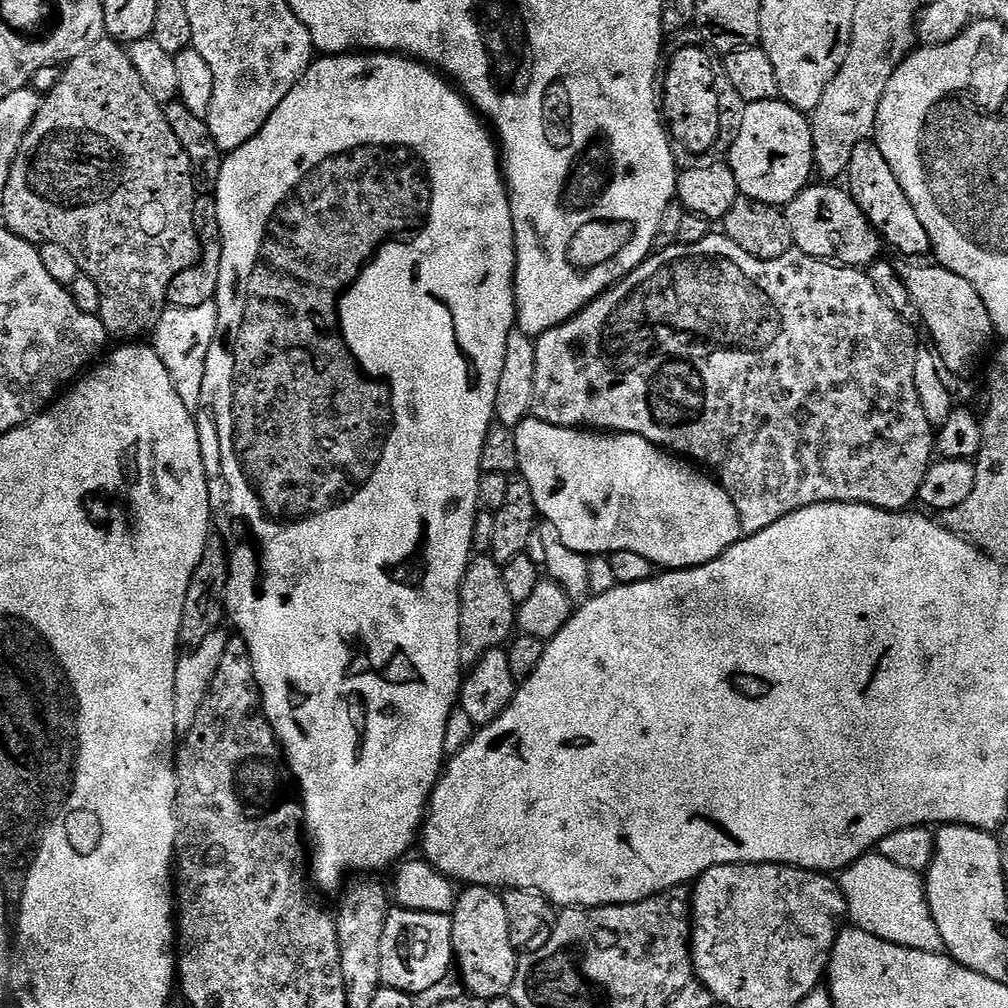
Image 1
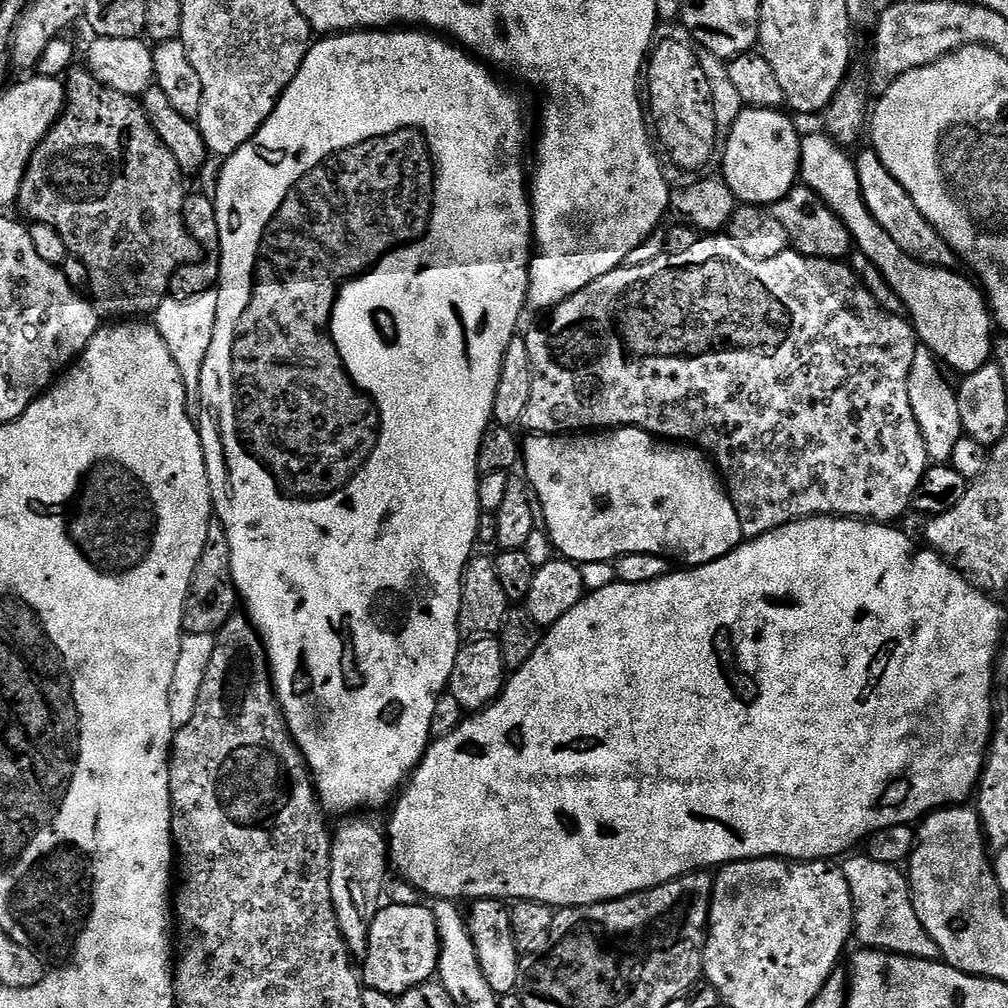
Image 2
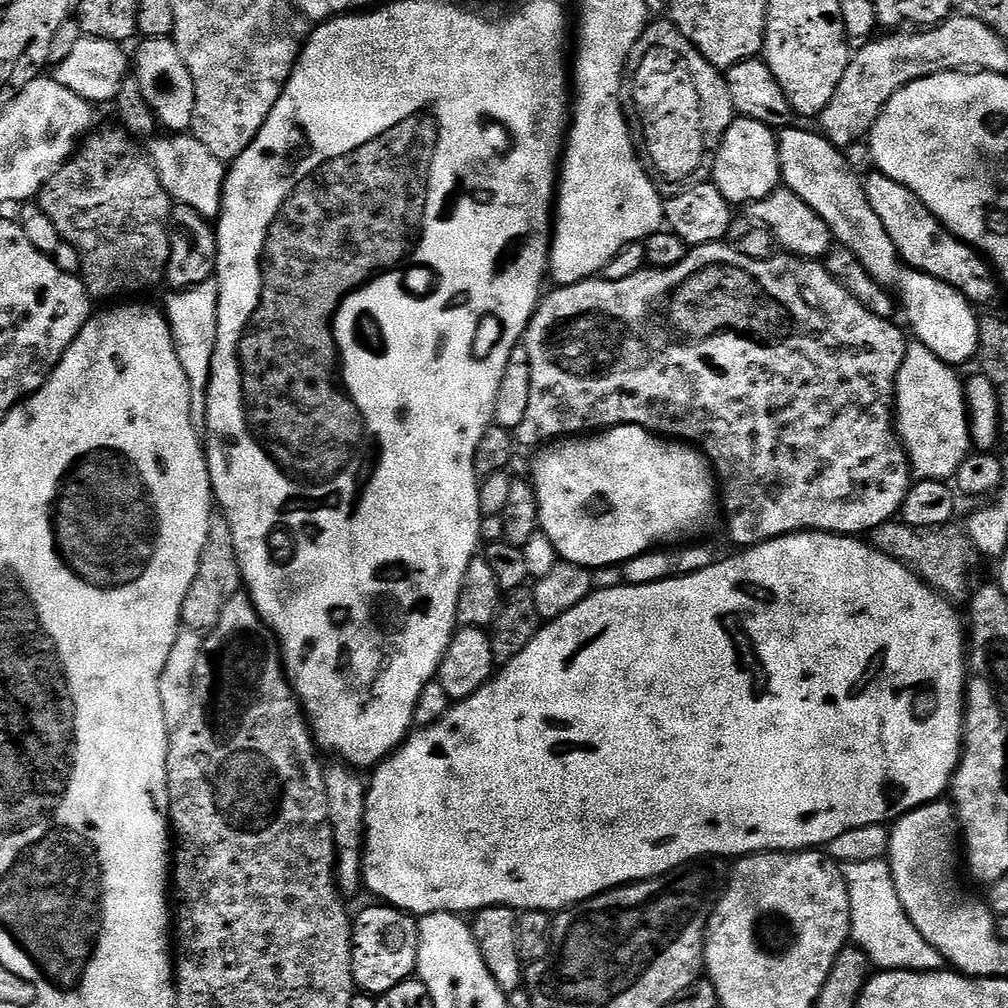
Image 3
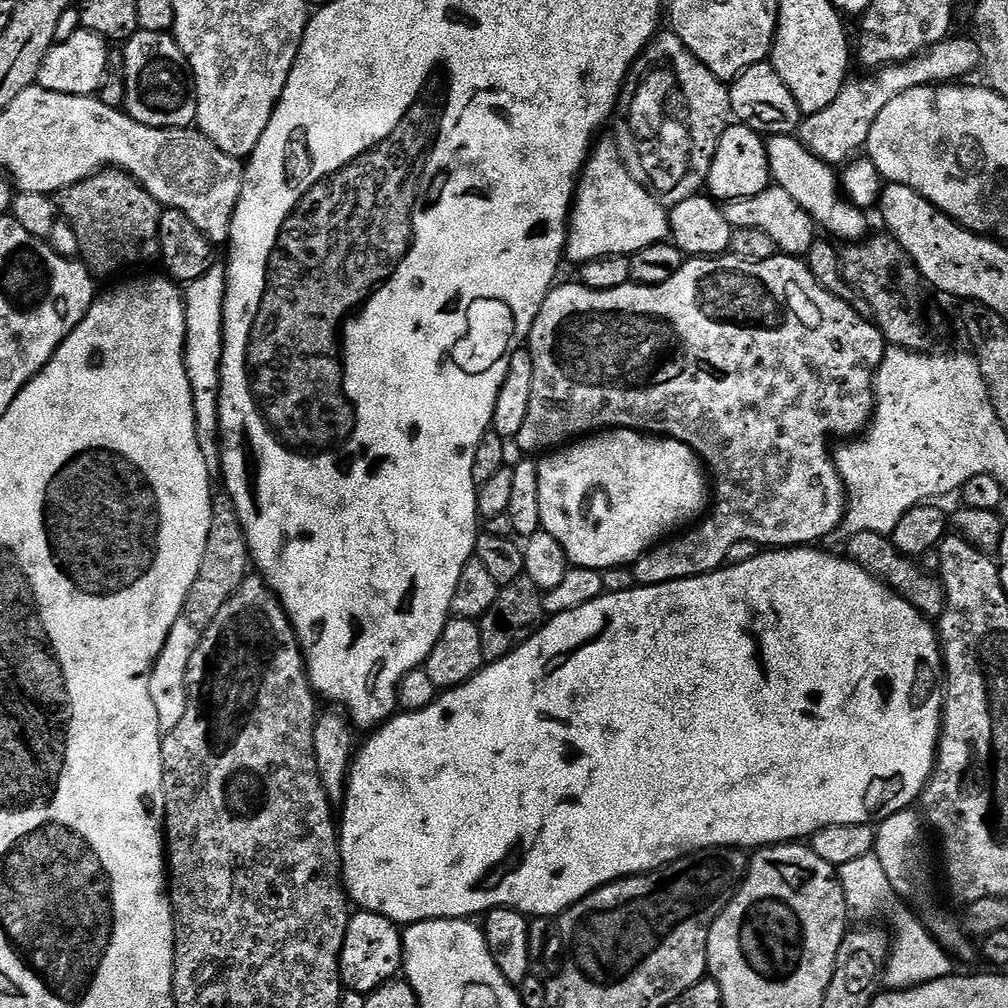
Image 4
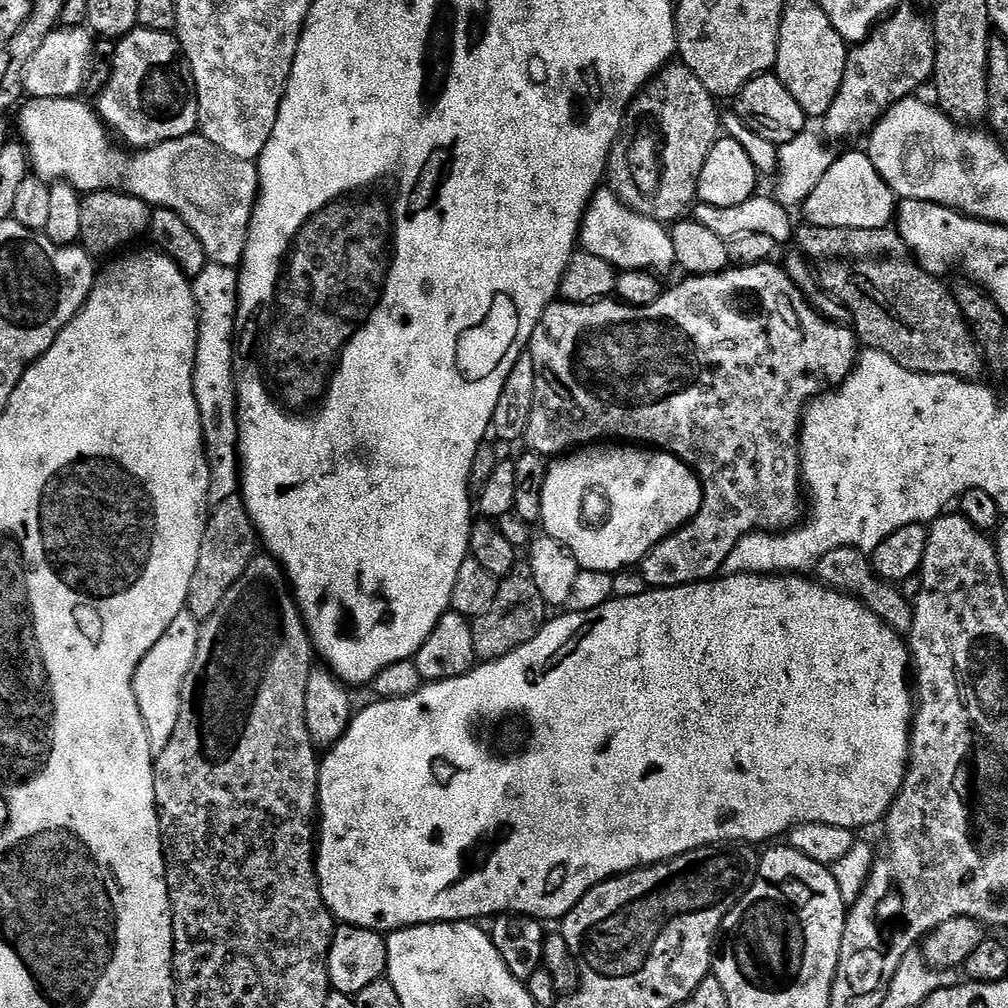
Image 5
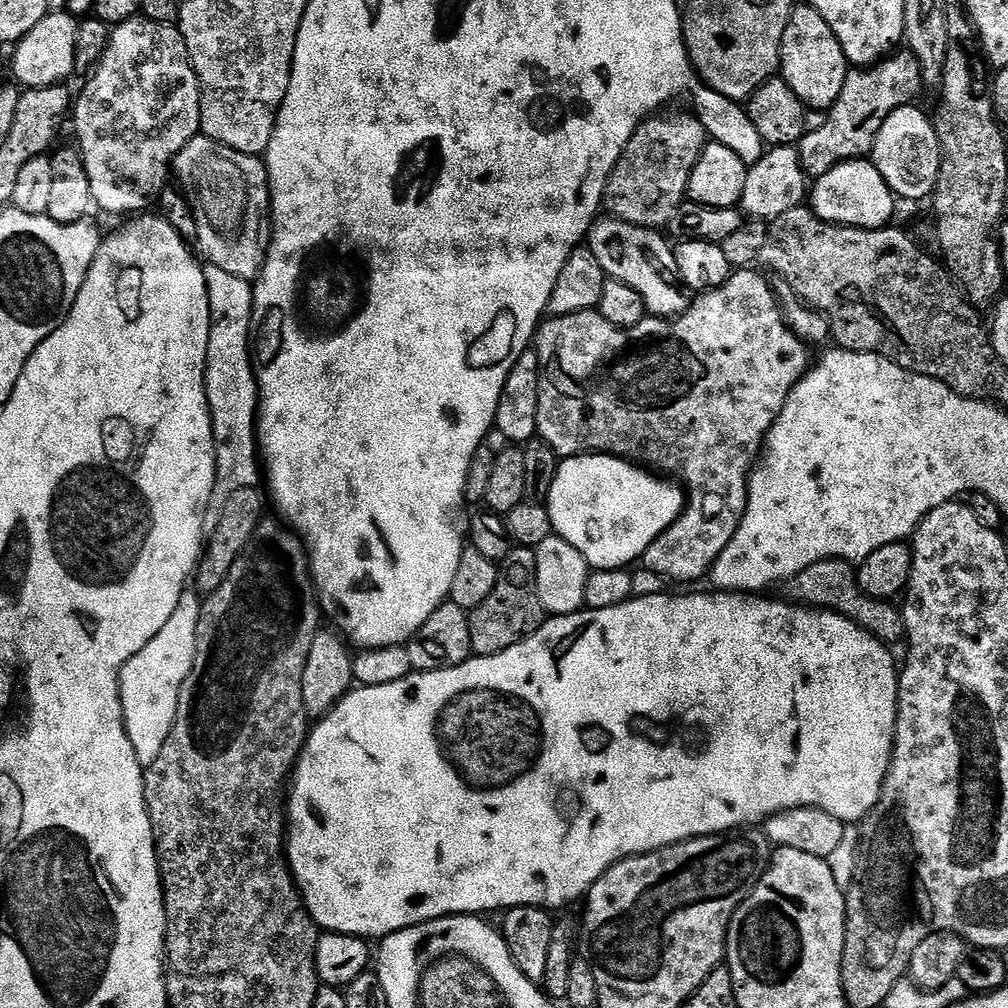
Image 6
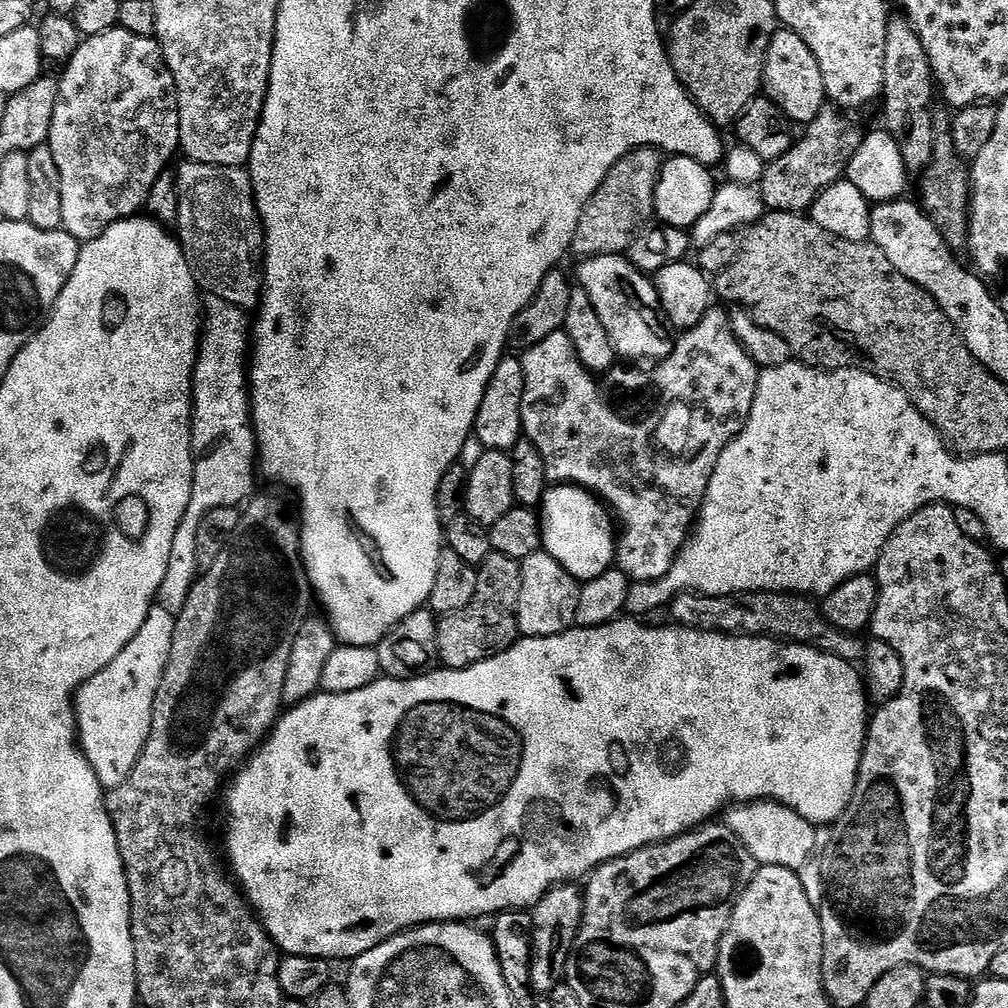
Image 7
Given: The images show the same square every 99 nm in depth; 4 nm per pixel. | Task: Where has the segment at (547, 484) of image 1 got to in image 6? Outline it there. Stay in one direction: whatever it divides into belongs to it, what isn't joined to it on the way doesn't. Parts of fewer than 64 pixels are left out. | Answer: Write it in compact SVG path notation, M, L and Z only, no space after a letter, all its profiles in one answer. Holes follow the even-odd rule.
M585 454L569 456L559 461L552 485L548 488L546 509L552 531L587 562L589 569L627 569L641 556L666 529L676 521L686 507L686 496L667 479L645 470L616 454Z

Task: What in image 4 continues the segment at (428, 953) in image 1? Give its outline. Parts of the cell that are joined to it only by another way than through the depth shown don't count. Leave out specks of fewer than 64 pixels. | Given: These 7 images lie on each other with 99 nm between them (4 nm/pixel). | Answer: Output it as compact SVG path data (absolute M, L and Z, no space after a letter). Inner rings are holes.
M356 910L348 917L346 942L340 955L340 978L351 991L371 994L391 981L403 967L404 941L401 925L377 912Z

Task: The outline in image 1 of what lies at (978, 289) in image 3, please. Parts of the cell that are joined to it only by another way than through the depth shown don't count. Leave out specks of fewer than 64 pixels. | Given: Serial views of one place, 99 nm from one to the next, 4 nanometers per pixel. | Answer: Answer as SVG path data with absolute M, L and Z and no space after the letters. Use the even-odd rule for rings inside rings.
M862 142L854 150L850 158L850 166L846 173L847 191L852 193L854 202L866 214L881 241L888 244L896 252L904 256L927 257L932 250L932 243L926 234L922 222L918 222L918 214L914 214L914 206L910 206L910 198L898 186L898 178L894 178L894 170L890 170L890 162L882 158L882 150L875 142Z

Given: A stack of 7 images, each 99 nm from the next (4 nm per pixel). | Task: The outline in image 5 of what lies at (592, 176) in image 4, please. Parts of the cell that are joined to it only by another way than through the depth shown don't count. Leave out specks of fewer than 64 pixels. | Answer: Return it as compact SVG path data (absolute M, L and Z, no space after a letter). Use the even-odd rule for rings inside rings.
M611 190L597 191L591 202L588 203L588 211L584 213L584 222L580 226L579 243L583 251L598 254L598 258L606 258L606 262L610 262L617 269L625 272L661 274L660 272L670 271L676 264L671 231L661 221L651 220L649 216L643 216L627 208Z

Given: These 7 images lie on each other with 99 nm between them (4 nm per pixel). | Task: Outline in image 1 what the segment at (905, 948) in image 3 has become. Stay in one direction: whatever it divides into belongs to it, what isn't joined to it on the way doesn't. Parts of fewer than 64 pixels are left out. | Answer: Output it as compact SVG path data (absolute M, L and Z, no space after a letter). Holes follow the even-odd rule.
M873 850L839 873L838 883L848 907L847 919L855 927L866 930L866 934L874 934L886 942L894 942L898 946L906 946L914 950L939 953L945 951L942 934L938 934L938 926L930 912L928 900L924 897L924 881L921 873L906 870L903 866L889 862L888 859L880 856L879 851Z

